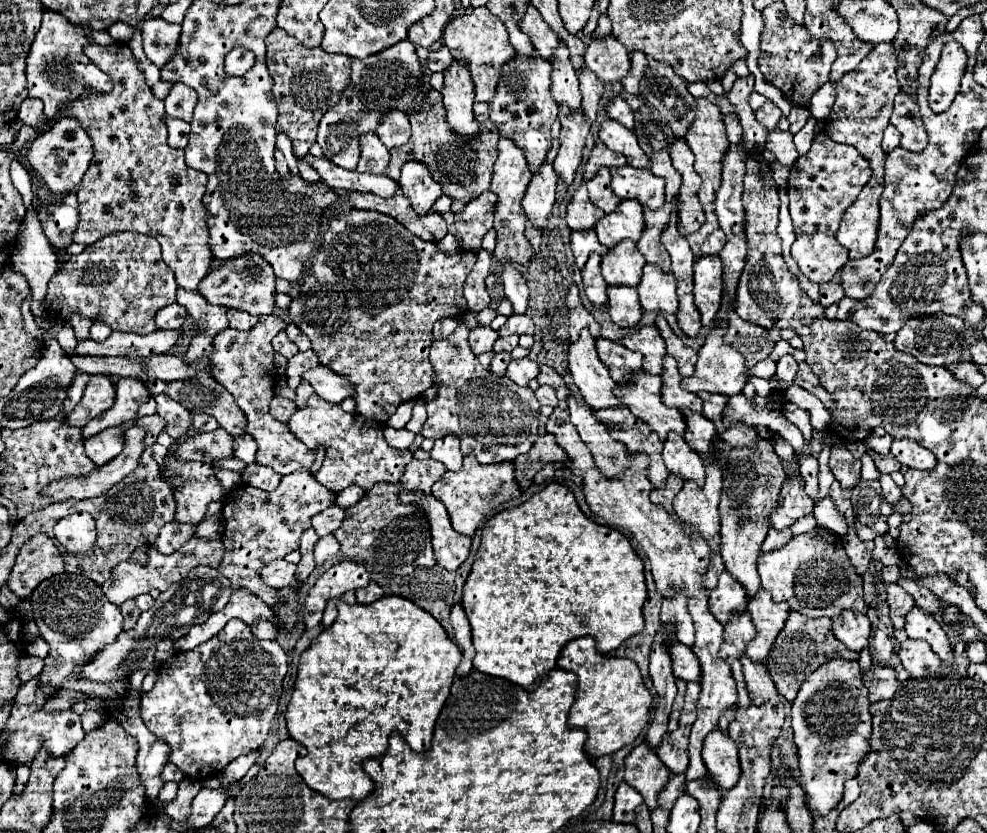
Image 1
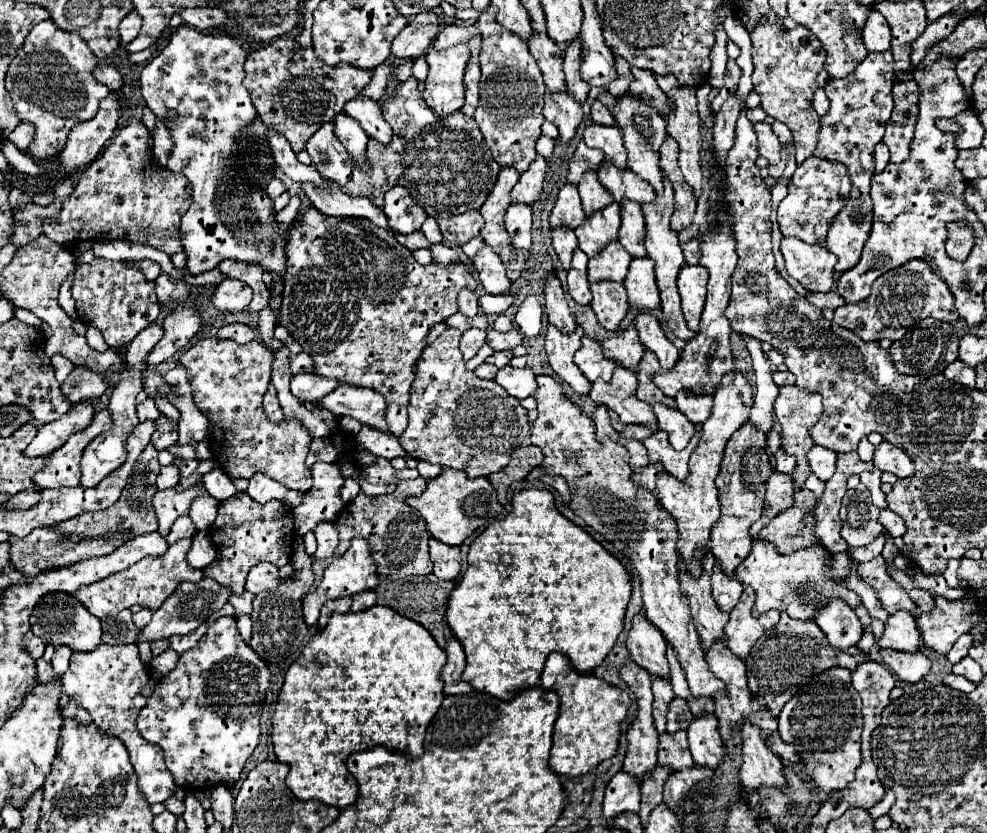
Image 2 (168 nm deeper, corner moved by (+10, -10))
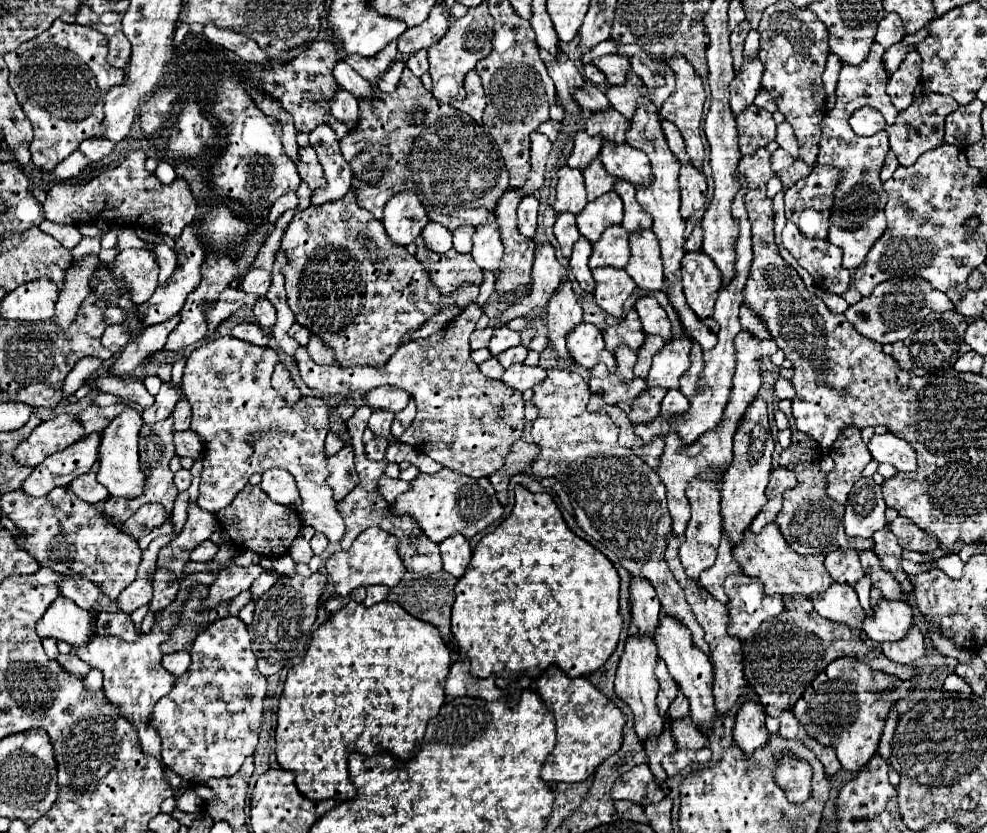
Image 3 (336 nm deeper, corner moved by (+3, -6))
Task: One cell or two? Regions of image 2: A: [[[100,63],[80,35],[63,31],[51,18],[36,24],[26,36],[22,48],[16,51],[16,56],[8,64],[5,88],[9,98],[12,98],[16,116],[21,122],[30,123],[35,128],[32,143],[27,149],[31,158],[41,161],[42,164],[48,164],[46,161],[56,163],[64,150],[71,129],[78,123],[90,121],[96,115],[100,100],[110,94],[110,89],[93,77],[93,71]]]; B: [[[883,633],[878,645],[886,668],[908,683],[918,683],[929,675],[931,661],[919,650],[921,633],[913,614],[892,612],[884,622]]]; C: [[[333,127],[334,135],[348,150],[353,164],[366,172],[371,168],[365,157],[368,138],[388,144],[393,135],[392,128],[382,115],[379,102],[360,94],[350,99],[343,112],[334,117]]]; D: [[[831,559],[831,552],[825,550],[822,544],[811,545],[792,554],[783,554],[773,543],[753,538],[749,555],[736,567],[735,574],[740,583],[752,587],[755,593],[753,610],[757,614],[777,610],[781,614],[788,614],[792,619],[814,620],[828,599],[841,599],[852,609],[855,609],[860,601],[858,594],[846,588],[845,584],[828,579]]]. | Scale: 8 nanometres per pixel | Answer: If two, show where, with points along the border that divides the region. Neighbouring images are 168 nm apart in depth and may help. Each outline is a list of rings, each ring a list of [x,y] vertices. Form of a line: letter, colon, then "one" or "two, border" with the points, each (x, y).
A: one
B: two, border (881, 649), (887, 647), (905, 651), (919, 650)
C: two, border (343, 112), (345, 111), (349, 114), (369, 137)
D: one

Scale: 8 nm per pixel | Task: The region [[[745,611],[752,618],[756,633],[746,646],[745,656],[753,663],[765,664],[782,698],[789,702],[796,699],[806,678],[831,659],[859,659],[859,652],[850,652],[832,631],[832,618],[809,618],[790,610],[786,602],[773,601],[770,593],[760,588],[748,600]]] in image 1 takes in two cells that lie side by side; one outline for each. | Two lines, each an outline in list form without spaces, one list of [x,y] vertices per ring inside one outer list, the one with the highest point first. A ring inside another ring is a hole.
[[[760,588],[752,599],[748,600],[745,611],[752,618],[756,633],[746,646],[745,656],[753,663],[765,664],[778,634],[784,629],[791,613],[786,602],[773,601],[770,593]]]
[[[791,611],[784,629],[776,637],[768,660],[765,662],[782,698],[793,702],[806,678],[831,659],[859,659],[859,652],[850,652],[841,641],[836,639],[832,625],[832,618],[809,618]]]

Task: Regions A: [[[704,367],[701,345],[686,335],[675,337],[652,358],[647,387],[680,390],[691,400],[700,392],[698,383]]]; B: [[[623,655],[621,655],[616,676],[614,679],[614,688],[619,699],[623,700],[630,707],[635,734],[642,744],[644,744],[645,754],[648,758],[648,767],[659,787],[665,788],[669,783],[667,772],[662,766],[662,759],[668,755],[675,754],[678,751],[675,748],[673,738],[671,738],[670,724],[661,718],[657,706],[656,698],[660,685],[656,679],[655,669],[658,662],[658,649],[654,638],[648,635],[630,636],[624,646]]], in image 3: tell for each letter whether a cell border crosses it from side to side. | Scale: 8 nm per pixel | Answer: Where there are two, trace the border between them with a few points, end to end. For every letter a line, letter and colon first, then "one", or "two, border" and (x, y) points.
A: two, border (692, 340), (689, 352), (689, 365), (678, 379), (680, 389)
B: two, border (667, 722), (656, 739), (648, 738), (643, 743)

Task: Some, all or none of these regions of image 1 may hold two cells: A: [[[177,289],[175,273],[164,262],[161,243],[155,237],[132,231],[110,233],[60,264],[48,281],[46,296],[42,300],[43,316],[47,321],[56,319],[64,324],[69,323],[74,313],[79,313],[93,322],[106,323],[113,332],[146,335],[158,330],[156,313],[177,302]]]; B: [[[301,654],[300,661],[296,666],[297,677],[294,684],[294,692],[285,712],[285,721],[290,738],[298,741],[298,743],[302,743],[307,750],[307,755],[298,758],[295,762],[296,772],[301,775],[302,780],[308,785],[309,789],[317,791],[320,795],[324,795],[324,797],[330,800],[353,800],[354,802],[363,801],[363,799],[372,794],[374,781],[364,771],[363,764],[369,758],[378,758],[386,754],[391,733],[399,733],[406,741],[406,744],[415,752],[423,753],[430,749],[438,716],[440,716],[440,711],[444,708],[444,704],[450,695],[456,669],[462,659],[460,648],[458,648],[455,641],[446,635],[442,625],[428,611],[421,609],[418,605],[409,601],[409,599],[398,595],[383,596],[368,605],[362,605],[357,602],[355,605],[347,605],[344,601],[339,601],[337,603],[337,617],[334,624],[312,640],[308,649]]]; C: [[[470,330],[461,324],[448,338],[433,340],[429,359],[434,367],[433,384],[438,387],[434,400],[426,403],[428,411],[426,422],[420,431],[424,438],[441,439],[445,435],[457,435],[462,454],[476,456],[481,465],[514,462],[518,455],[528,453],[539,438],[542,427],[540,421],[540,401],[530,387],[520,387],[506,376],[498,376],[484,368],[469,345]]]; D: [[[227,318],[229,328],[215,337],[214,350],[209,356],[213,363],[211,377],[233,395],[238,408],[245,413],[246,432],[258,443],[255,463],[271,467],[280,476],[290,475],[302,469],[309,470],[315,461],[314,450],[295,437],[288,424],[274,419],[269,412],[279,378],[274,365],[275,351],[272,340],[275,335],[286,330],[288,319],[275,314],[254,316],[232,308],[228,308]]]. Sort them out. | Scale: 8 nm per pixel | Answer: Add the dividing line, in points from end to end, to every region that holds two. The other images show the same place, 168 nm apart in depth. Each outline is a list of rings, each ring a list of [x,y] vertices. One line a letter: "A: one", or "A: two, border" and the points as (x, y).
A: one
B: one
C: one
D: two, border (257, 316), (254, 324), (247, 329), (229, 328)

